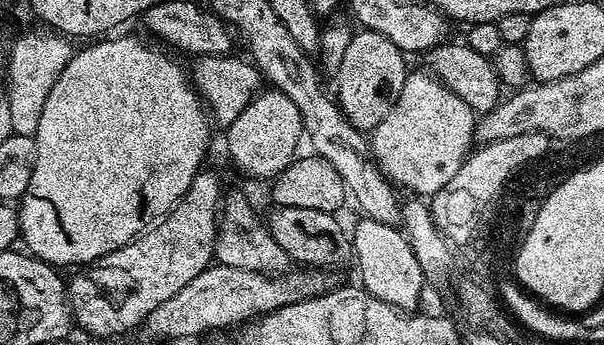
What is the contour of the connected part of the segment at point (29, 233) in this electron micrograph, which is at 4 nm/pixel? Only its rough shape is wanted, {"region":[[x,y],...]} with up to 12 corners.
{"region":[[158,46],[61,69],[17,207],[56,269],[186,195],[212,124]]}

